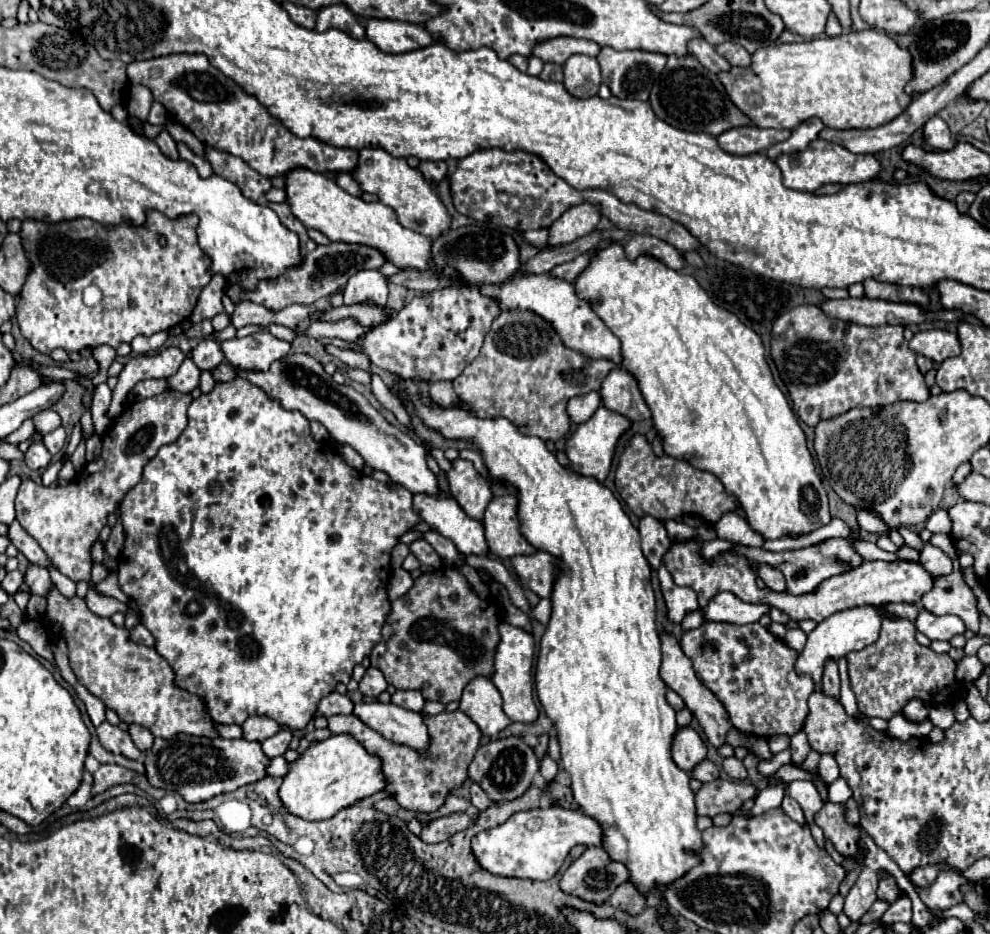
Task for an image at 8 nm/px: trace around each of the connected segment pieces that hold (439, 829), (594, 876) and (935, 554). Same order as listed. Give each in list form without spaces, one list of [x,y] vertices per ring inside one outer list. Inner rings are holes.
[[[453,813],[449,817],[441,817],[431,821],[427,827],[423,827],[421,831],[421,841],[425,843],[439,843],[443,839],[449,839],[453,833],[467,829],[469,825],[473,825],[473,817],[465,815],[465,813]]]
[[[589,847],[569,865],[559,881],[559,887],[563,893],[601,905],[627,879],[629,871],[623,863],[611,861],[601,847]]]
[[[925,543],[923,545],[923,549],[921,549],[921,559],[919,559],[921,563],[923,563],[923,567],[931,573],[931,575],[935,575],[935,577],[939,577],[939,575],[949,575],[951,571],[953,571],[953,567],[951,567],[951,559],[947,557],[947,553],[945,551],[939,551],[939,547],[935,547],[933,543]]]

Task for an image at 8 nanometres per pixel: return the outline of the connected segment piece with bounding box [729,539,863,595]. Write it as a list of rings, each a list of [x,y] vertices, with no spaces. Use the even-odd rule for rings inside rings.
[[[827,539],[821,545],[813,545],[813,547],[805,547],[805,549],[797,549],[797,551],[783,551],[783,553],[771,553],[767,549],[757,549],[757,547],[747,547],[747,545],[733,545],[733,549],[729,549],[729,551],[733,555],[743,555],[749,561],[761,561],[761,563],[773,565],[779,571],[783,571],[783,575],[787,579],[787,591],[793,595],[811,593],[817,589],[817,585],[821,581],[825,581],[833,575],[841,575],[841,573],[845,573],[853,567],[859,567],[863,563],[847,539]],[[837,559],[845,561],[847,565],[839,565]]]

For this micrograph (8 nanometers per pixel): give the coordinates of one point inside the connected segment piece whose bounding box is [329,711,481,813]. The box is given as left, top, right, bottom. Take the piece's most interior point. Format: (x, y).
(420, 783)

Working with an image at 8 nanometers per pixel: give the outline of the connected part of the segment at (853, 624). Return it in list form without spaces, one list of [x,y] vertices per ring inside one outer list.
[[[863,605],[863,607],[851,607],[847,611],[839,611],[831,617],[827,617],[825,621],[821,621],[809,635],[807,635],[807,645],[805,649],[799,653],[799,659],[795,663],[797,673],[801,675],[811,675],[815,683],[821,681],[823,677],[823,667],[825,661],[829,657],[839,659],[845,657],[849,651],[859,651],[871,643],[875,643],[879,639],[879,631],[881,631],[881,623],[883,619],[897,619],[895,615],[885,613],[883,605]]]

